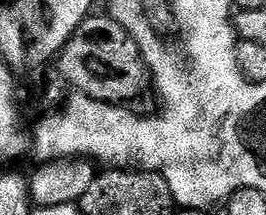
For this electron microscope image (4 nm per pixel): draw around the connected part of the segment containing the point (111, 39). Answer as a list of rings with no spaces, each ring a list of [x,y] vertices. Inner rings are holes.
[[[88,16],[77,32],[57,55],[57,69],[65,76],[68,87],[74,93],[92,98],[94,102],[110,102],[113,106],[135,104],[149,90],[147,62],[140,52],[135,37],[116,18]]]

